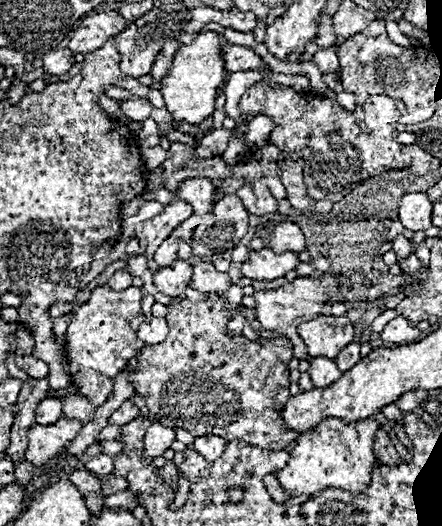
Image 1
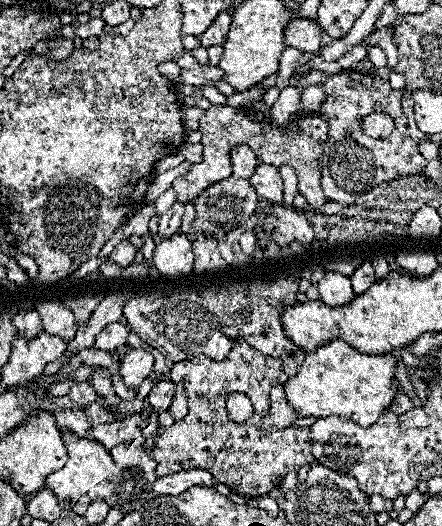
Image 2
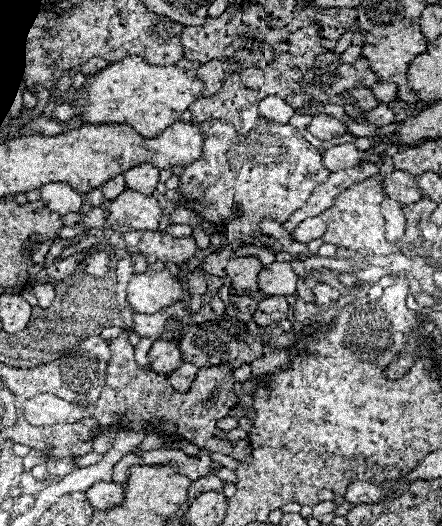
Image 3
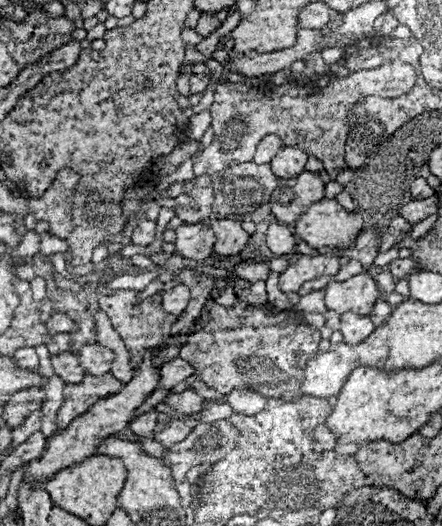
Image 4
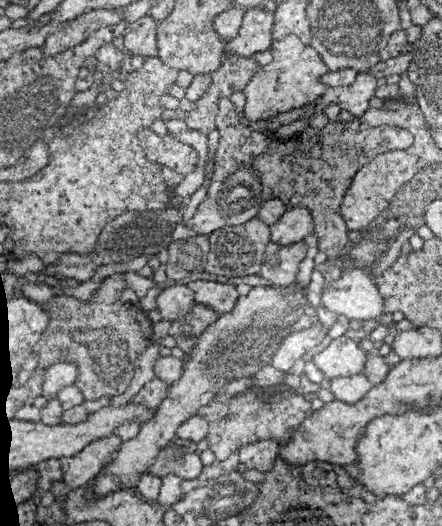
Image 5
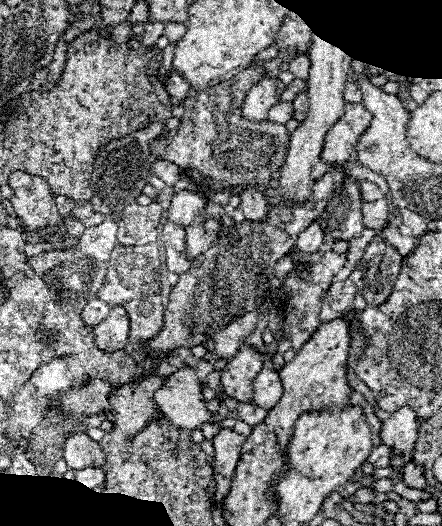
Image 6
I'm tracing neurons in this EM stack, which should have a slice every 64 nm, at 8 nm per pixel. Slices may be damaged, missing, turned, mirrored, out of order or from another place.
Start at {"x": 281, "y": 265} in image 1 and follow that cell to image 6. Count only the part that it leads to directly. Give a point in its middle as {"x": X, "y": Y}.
{"x": 181, "y": 400}

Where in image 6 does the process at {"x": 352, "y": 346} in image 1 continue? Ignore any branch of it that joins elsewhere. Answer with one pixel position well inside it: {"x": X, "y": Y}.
{"x": 252, "y": 414}

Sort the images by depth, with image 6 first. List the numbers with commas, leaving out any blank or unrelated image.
6, 5, 4, 3, 2, 1

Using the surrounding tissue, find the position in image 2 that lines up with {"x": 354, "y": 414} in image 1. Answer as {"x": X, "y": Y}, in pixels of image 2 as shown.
{"x": 366, "y": 346}

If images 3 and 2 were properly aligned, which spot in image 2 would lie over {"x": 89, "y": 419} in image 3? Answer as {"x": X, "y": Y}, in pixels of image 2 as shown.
{"x": 334, "y": 116}

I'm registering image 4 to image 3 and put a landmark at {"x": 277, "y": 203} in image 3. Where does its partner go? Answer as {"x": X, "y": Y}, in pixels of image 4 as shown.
{"x": 220, "y": 314}

